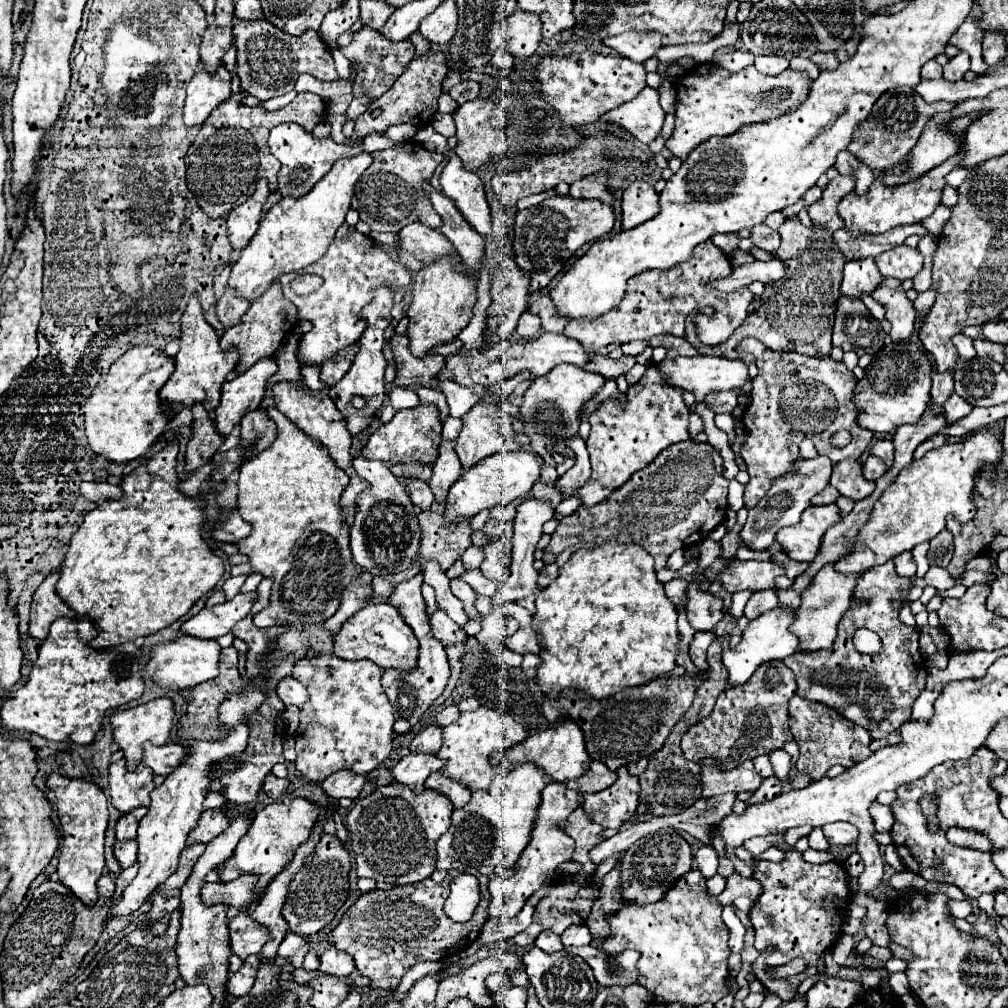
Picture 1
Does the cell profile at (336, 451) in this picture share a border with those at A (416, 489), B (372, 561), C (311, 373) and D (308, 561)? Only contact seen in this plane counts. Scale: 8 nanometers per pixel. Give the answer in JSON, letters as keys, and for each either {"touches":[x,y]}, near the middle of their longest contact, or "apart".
{"A":"apart","B":{"touches":[360,492]},"C":{"touches":[311,387]},"D":{"touches":[328,453]}}

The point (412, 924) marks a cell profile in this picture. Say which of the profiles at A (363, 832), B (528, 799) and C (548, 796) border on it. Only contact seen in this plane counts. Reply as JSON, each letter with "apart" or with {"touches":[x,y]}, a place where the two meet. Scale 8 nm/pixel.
{"A":{"touches":[412,883]},"B":{"touches":[456,868]},"C":{"touches":[490,899]}}

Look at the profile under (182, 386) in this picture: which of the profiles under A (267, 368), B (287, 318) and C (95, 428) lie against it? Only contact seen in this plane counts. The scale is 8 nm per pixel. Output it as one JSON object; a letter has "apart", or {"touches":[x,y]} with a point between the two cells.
{"A":{"touches":[220,395]},"B":{"touches":[229,349]},"C":{"touches":[162,387]}}

